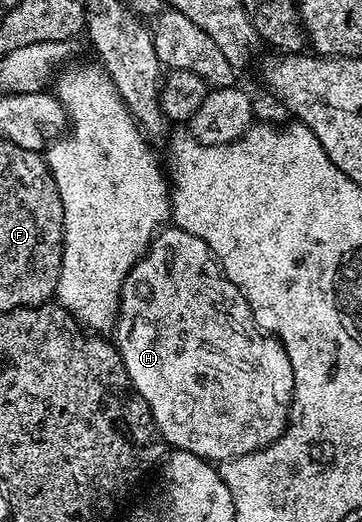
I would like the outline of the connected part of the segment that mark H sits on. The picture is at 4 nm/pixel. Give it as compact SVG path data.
M168 226L157 232L152 245L124 279L124 285L120 291L120 315L116 317L114 329L114 343L126 366L126 374L130 374L130 382L150 406L156 428L164 437L165 445L173 449L201 456L203 460L209 462L233 460L251 452L258 452L267 444L273 444L288 424L288 414L292 410L294 370L290 366L290 358L286 354L284 345L276 337L269 336L257 326L246 298L240 293L238 286L234 286L234 282L230 282L228 275L220 269L220 264L206 246L206 242L202 242L202 238L194 238L194 234L186 230Z

